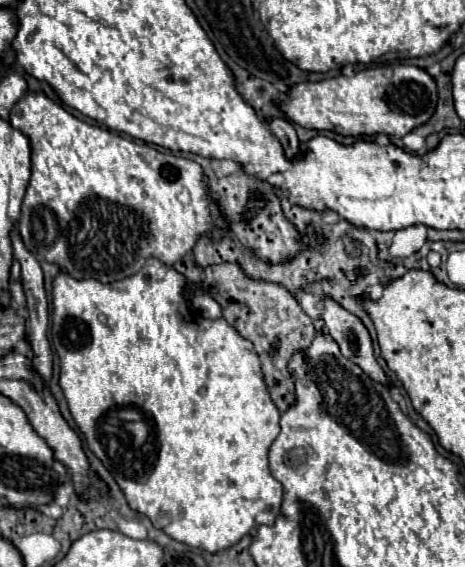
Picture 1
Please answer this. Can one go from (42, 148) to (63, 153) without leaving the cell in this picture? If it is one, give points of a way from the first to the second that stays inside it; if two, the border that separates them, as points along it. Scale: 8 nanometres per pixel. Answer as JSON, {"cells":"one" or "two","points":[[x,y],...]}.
{"cells":"one","points":[[49,149]]}

